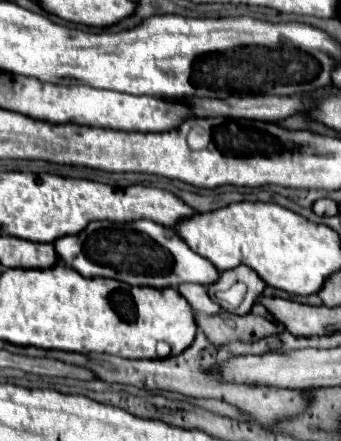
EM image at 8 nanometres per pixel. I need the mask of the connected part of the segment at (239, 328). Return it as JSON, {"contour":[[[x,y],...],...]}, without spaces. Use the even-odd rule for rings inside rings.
{"contour":[[[256,303],[252,311],[244,317],[232,313],[218,313],[218,315],[204,315],[196,313],[196,325],[204,331],[212,345],[226,345],[230,341],[244,341],[252,343],[268,335],[280,333],[284,327],[272,319],[272,315]]]}

